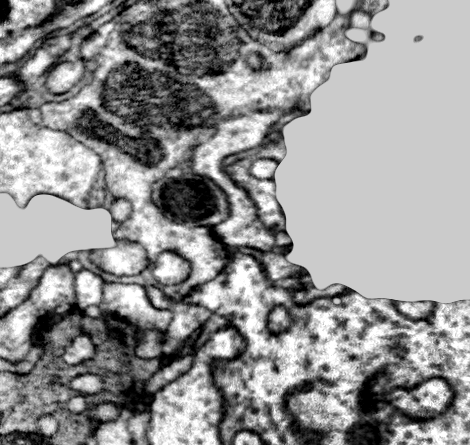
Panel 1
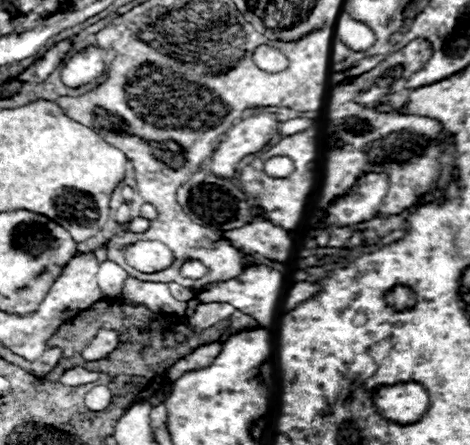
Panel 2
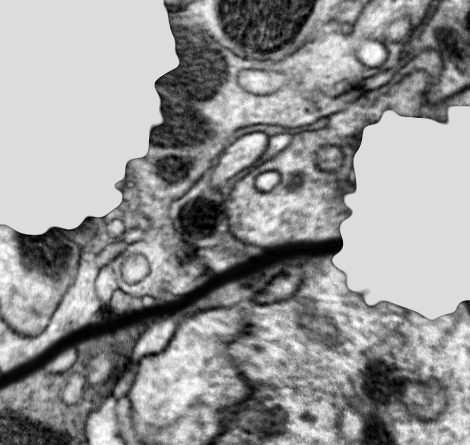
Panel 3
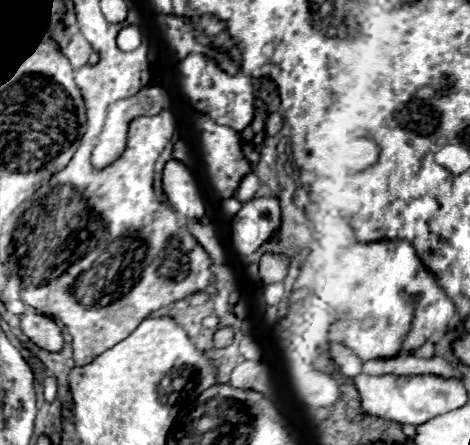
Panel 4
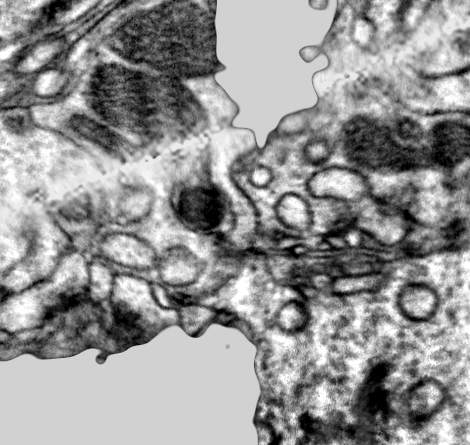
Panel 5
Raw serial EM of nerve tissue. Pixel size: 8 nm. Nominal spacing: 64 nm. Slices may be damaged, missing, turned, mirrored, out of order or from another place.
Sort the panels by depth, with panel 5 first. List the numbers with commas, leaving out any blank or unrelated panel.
5, 1, 2, 3, 4

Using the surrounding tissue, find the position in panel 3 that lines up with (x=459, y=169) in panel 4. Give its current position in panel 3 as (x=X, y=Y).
(x=341, y=432)

